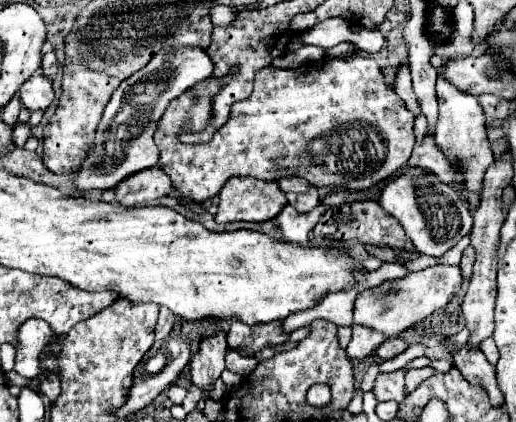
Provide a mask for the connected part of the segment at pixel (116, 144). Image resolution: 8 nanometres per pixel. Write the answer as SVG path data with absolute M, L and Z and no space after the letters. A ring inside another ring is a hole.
M182 48L158 52L150 60L150 64L126 78L118 86L118 92L114 92L110 104L102 114L102 120L96 128L94 148L80 162L80 170L74 174L76 188L80 192L116 188L124 178L140 170L158 166L160 152L154 144L158 120L162 118L166 106L174 98L190 90L194 84L206 80L212 74L212 70L214 64L202 48Z

